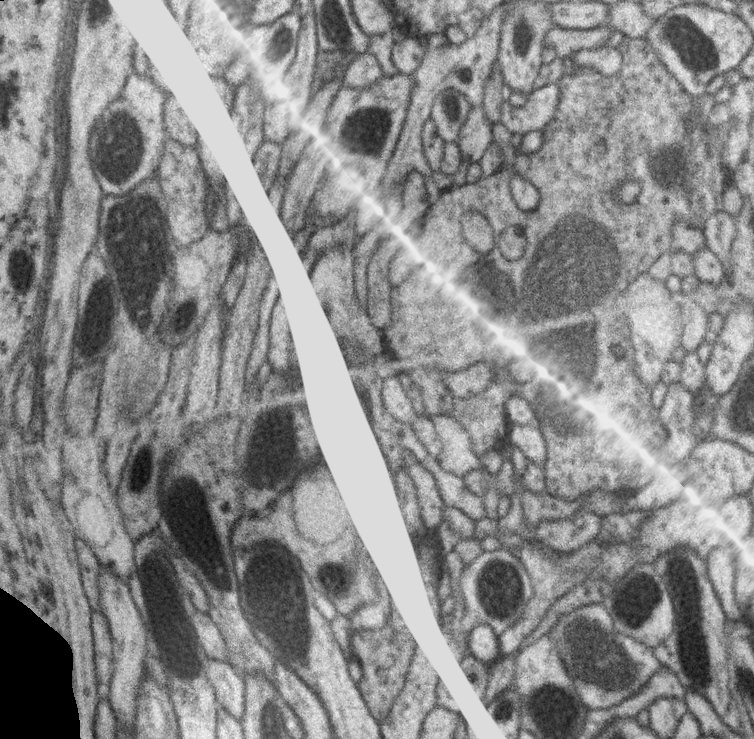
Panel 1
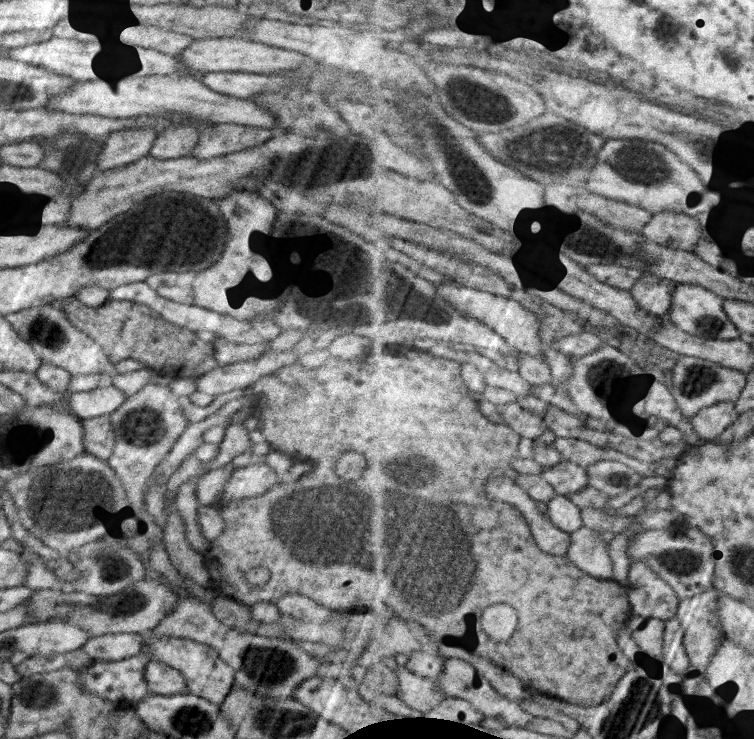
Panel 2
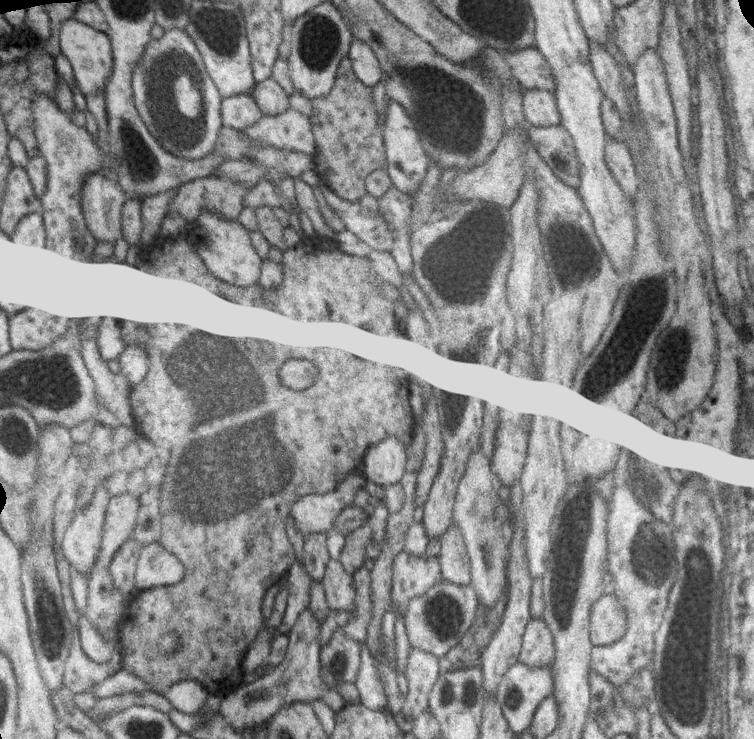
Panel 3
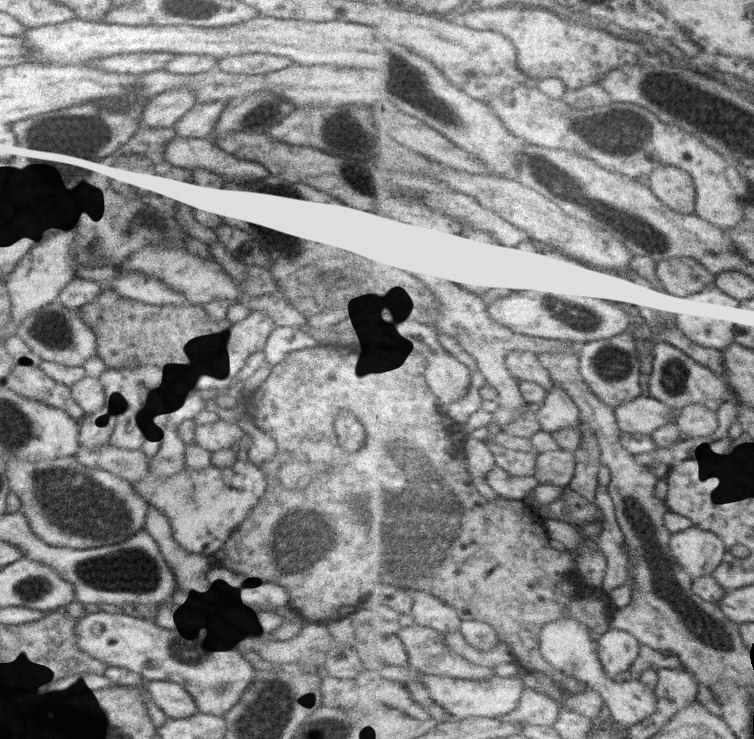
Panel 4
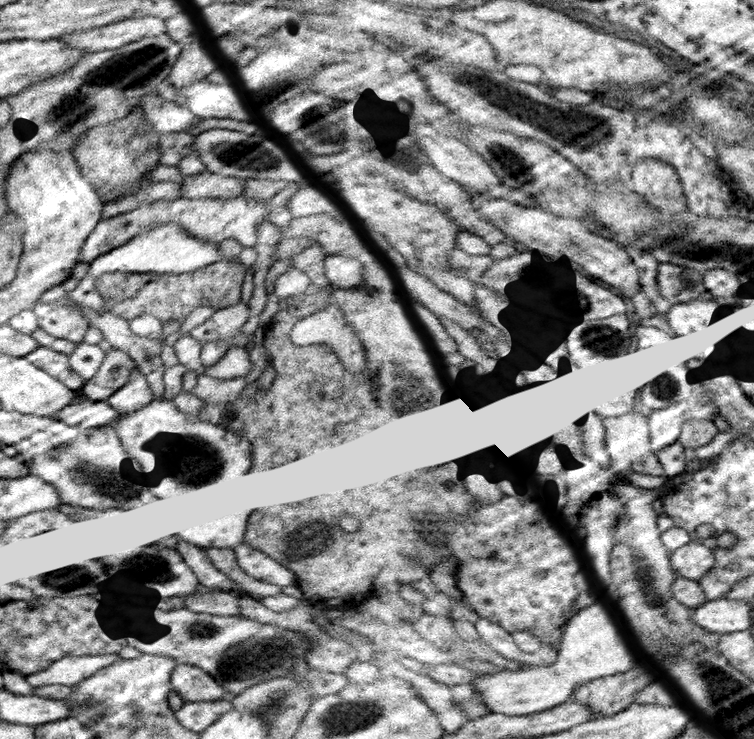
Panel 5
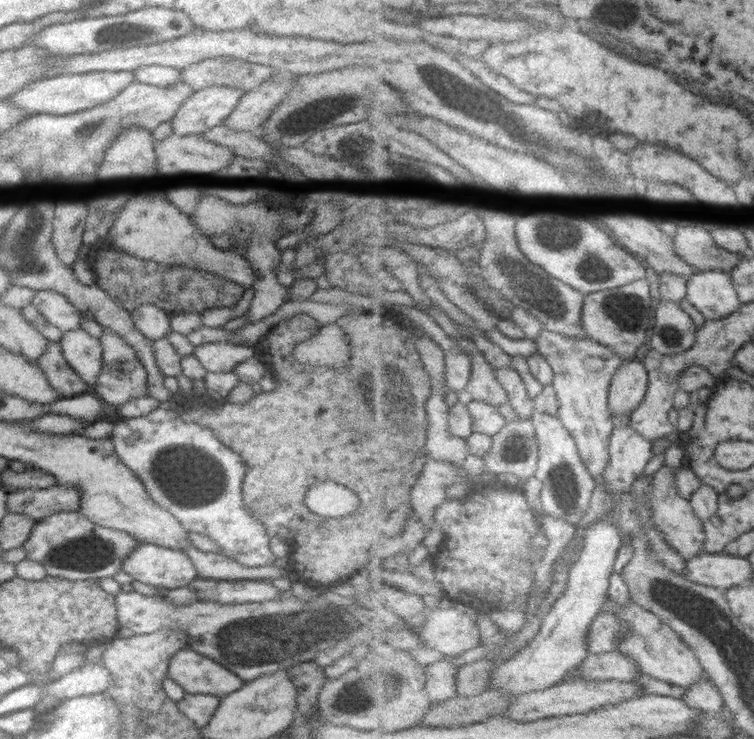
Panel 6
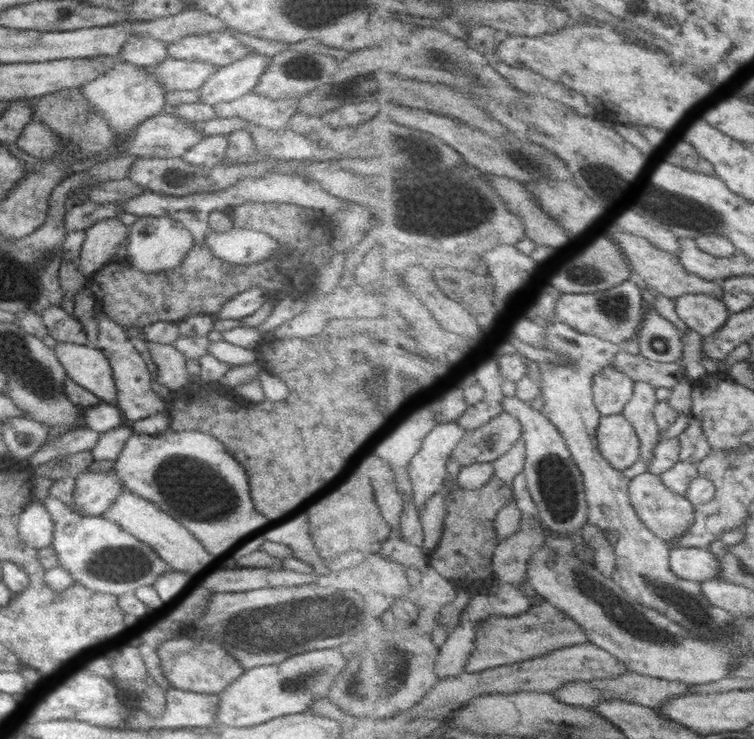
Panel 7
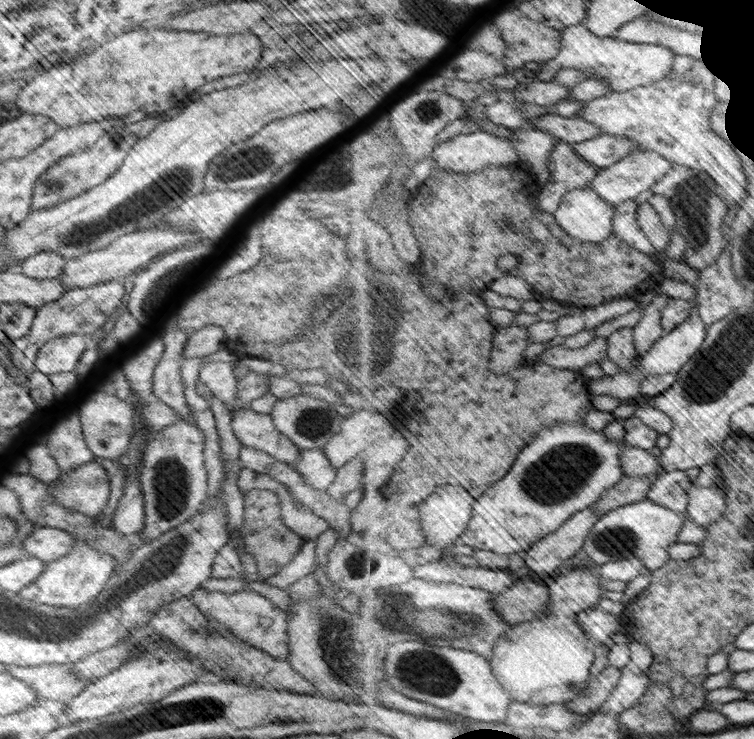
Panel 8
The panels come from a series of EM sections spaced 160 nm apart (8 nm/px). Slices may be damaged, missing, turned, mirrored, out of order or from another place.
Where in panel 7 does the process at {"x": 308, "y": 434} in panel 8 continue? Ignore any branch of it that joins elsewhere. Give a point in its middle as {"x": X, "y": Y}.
{"x": 448, "y": 403}

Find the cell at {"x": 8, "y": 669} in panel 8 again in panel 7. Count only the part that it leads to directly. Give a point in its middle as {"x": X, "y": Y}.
{"x": 651, "y": 693}

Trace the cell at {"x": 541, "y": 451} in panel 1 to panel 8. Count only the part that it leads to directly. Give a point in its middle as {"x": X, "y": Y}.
{"x": 567, "y": 467}

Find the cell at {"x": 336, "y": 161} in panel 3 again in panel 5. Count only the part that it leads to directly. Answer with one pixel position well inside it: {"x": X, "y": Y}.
{"x": 172, "y": 299}

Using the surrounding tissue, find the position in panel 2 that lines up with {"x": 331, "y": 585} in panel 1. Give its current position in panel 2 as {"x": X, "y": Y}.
{"x": 185, "y": 296}

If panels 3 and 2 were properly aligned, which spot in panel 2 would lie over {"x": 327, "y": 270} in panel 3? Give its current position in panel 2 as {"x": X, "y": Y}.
{"x": 280, "y": 395}

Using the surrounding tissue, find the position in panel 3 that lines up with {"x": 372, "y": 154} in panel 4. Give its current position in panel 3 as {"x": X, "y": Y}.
{"x": 568, "y": 284}

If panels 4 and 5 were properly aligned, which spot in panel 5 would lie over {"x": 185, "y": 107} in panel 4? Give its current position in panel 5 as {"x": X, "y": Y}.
{"x": 195, "y": 77}

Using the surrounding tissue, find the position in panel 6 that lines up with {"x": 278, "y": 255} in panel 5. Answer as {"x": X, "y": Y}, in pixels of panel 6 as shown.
{"x": 275, "y": 281}

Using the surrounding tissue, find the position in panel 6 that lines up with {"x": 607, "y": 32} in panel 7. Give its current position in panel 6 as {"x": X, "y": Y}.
{"x": 597, "y": 34}

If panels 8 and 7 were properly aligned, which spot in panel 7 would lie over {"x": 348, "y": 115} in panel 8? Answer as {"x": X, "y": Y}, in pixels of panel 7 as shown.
{"x": 426, "y": 106}

